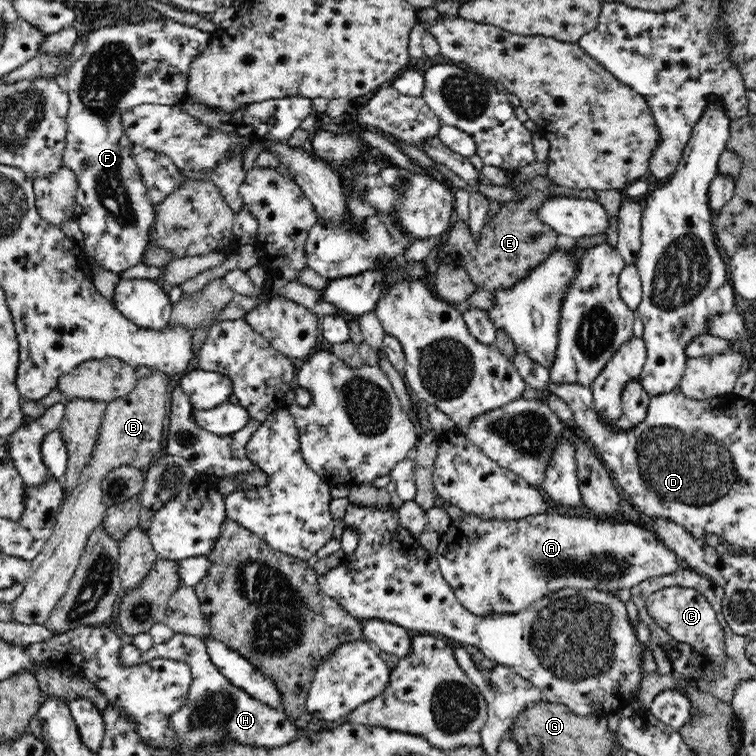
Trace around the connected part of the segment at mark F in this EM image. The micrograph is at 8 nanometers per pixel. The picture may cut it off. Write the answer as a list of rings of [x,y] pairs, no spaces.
[[[162,18],[156,20],[144,19],[137,23],[126,23],[122,25],[109,25],[102,28],[89,30],[87,32],[87,39],[85,40],[84,54],[74,62],[71,69],[66,72],[66,80],[68,83],[67,93],[69,94],[69,111],[66,115],[66,148],[63,152],[63,165],[66,168],[76,173],[76,179],[78,179],[78,190],[76,196],[76,210],[74,216],[80,230],[83,232],[83,244],[82,249],[88,258],[91,258],[99,264],[100,267],[110,270],[116,274],[121,274],[122,271],[127,268],[136,266],[138,262],[141,262],[144,251],[148,249],[150,244],[150,229],[155,221],[155,206],[152,204],[152,200],[149,198],[149,192],[146,190],[146,185],[142,181],[140,171],[138,171],[138,165],[136,165],[135,154],[137,149],[132,146],[128,135],[122,131],[122,114],[132,110],[137,105],[152,103],[161,105],[174,106],[178,104],[184,96],[186,96],[186,88],[188,82],[188,70],[193,64],[193,61],[207,48],[208,42],[210,42],[210,33],[199,30],[198,28],[186,25],[184,23],[178,23],[169,18]]]

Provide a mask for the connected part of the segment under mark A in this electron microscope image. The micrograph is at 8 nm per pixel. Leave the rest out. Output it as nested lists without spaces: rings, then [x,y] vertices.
[[[554,512],[535,514],[522,517],[521,519],[512,520],[484,520],[479,516],[465,513],[462,518],[454,520],[450,527],[447,528],[446,534],[443,535],[445,540],[438,546],[436,554],[437,563],[441,570],[444,580],[452,587],[455,592],[457,601],[470,613],[476,616],[490,617],[492,615],[509,615],[515,612],[520,612],[528,608],[532,603],[540,600],[546,594],[556,592],[561,588],[576,588],[576,589],[598,589],[608,593],[616,593],[620,588],[632,588],[640,584],[643,580],[671,575],[678,570],[678,562],[676,561],[676,553],[666,548],[663,542],[658,538],[655,532],[647,530],[645,526],[623,518],[584,518],[584,517],[569,517],[568,514],[554,514]]]

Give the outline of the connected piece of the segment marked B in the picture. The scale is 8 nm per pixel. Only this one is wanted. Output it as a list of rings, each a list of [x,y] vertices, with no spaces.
[[[152,368],[147,377],[138,378],[132,392],[107,403],[98,441],[90,454],[91,460],[84,468],[78,486],[63,500],[50,539],[40,554],[31,560],[30,576],[26,577],[22,592],[11,602],[13,623],[43,625],[64,596],[90,534],[102,522],[108,507],[104,504],[101,489],[102,480],[108,472],[120,466],[134,466],[144,471],[156,462],[160,454],[166,453],[162,446],[162,434],[170,378],[169,374]]]

